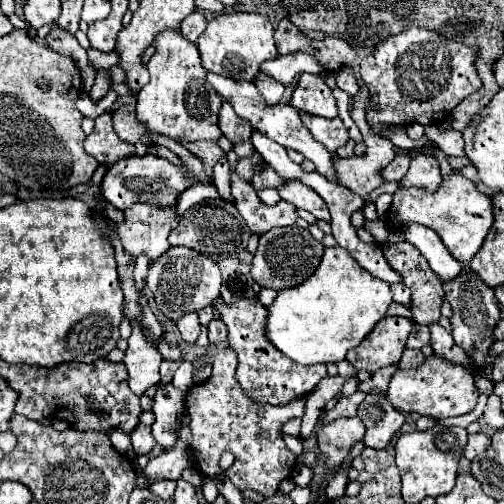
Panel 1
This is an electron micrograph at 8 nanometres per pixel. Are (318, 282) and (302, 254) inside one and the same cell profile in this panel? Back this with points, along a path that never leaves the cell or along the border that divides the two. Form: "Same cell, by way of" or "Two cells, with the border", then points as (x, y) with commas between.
Two cells, with the border (277, 292), (296, 287), (313, 275), (319, 263), (321, 263), (324, 248)

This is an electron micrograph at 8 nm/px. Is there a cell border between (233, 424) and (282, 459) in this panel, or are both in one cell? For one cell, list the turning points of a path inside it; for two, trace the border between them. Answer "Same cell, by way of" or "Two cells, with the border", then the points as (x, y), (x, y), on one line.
Same cell, by way of (238, 428), (253, 451), (282, 466)

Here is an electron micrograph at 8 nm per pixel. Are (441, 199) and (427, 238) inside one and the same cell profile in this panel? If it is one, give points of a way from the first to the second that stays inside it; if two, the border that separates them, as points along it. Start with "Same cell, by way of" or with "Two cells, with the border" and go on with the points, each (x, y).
Two cells, with the border (402, 229), (410, 222), (417, 222), (418, 224), (430, 227), (439, 235), (449, 253), (459, 263), (464, 264)

